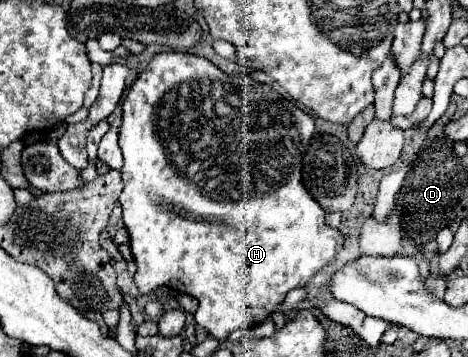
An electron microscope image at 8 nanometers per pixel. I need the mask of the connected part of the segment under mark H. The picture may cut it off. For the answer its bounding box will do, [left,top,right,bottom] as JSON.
[120,54,342,340]

